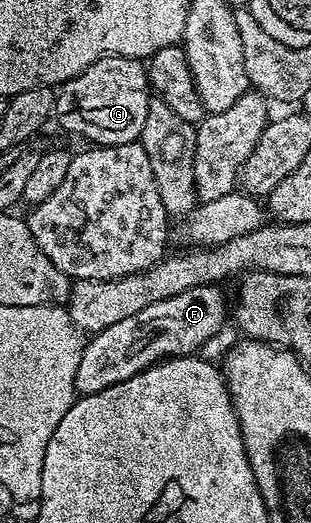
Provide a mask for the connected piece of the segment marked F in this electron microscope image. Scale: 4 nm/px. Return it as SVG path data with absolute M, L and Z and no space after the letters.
M220 285L196 286L187 288L187 292L179 292L179 296L167 296L167 300L155 300L155 304L147 304L135 316L127 316L127 320L119 320L119 324L111 324L111 328L103 328L86 341L83 356L79 360L79 368L75 372L75 388L78 395L103 392L103 388L111 388L115 384L123 384L123 380L131 380L139 372L167 358L183 358L193 356L204 342L209 342L225 326L225 317L230 317L231 306L225 303L225 294Z

